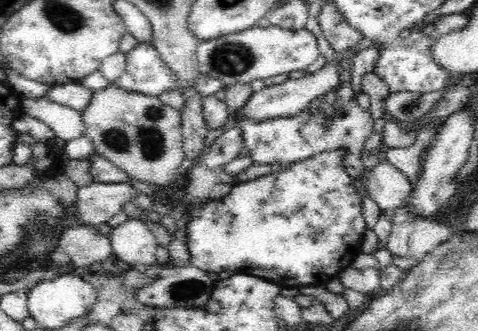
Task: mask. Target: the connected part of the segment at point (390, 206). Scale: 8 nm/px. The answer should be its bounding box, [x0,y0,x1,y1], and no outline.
[365,159,412,212]

